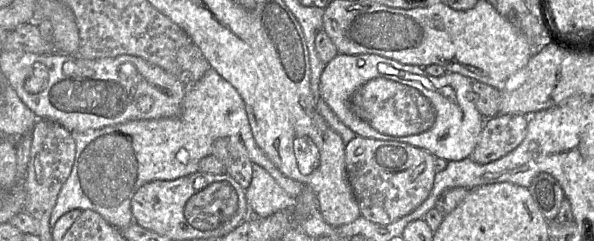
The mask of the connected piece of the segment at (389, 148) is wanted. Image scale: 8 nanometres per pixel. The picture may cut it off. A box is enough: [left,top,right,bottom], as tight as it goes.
[345,136,434,225]

